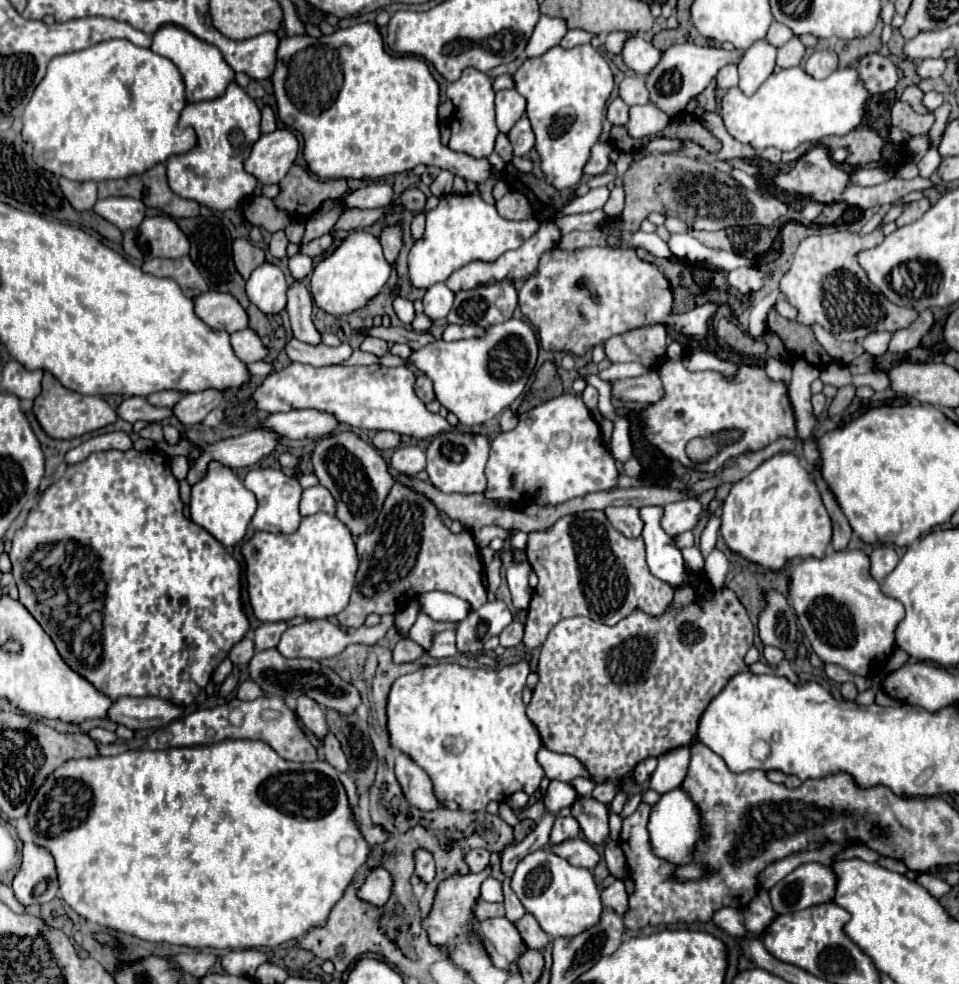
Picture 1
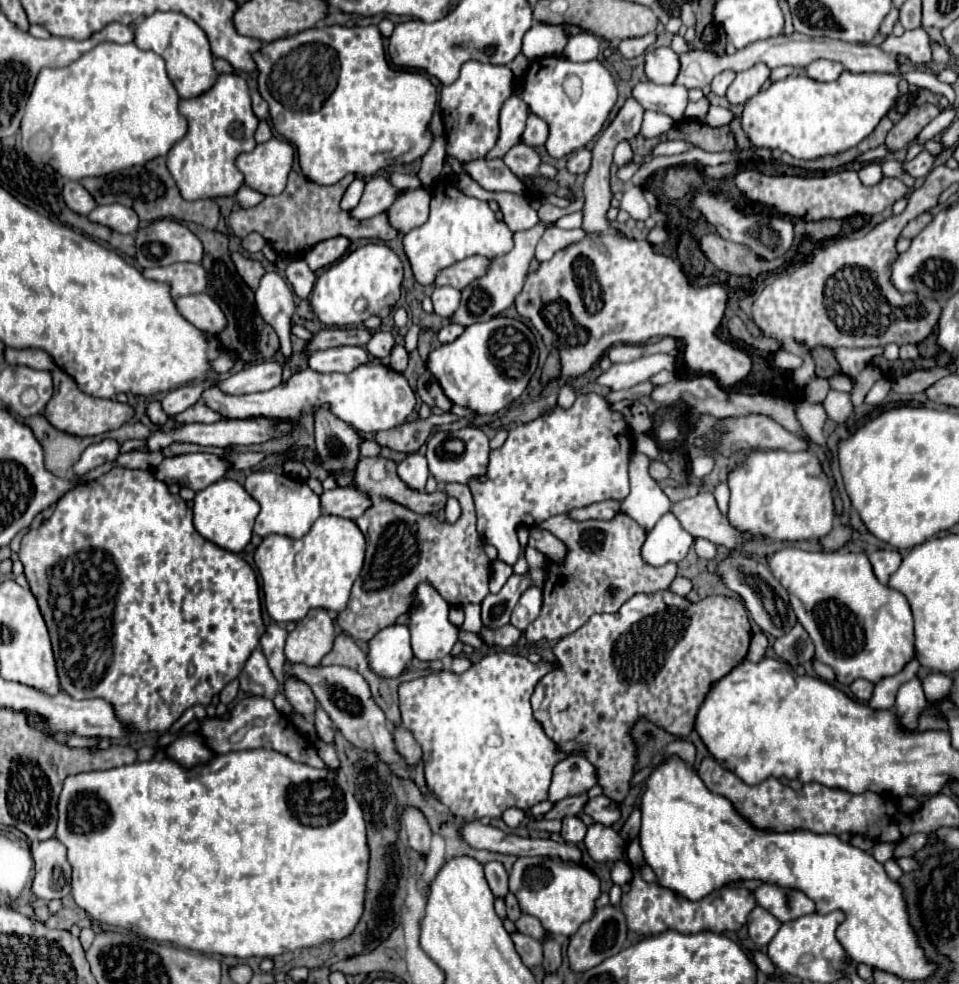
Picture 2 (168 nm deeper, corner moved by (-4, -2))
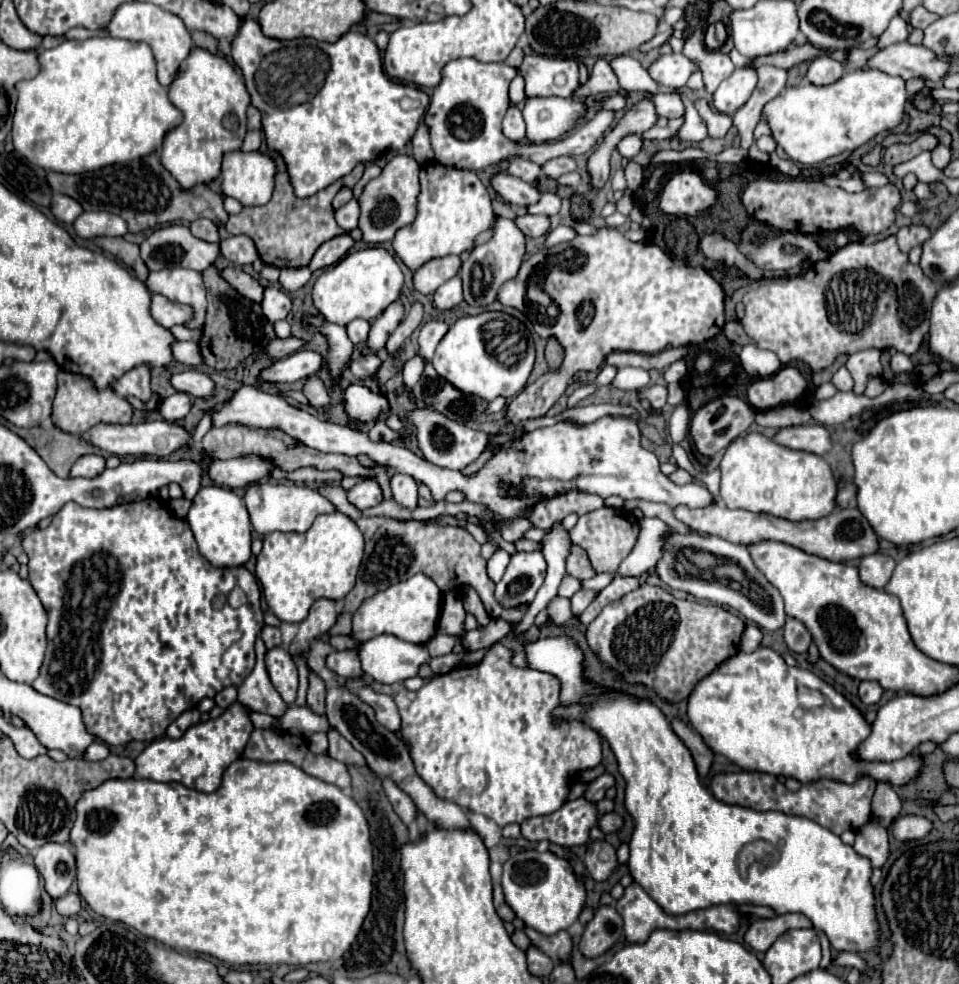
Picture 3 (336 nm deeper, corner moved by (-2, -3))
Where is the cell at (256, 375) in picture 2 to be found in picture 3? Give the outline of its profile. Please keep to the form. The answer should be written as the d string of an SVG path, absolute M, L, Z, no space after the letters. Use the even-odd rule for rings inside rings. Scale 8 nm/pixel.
M299 350L287 358L275 360L269 368L263 368L259 378L273 384L291 384L311 376L321 368L321 356L311 350Z

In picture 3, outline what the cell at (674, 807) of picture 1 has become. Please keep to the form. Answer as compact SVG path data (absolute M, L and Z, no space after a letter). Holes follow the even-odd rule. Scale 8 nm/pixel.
M543 638L539 642L525 646L529 666L551 672L561 680L561 708L555 714L583 720L589 728L603 734L611 750L617 756L619 772L627 782L625 806L635 820L635 830L629 842L629 870L635 882L639 882L645 892L669 914L685 914L691 910L707 908L713 904L761 904L771 906L777 914L801 912L805 914L815 930L827 934L831 946L839 952L871 952L879 948L881 942L881 924L875 910L875 888L871 884L871 860L857 854L853 846L843 844L839 836L831 830L819 826L817 822L801 816L785 816L781 812L757 812L737 804L725 804L701 784L701 778L695 770L695 762L685 748L685 744L671 730L671 724L663 712L647 700L635 700L617 692L601 692L597 686L583 680L581 660L583 654L571 638ZM765 840L771 842L779 858L774 865L761 867L753 864L749 868L747 879L741 878L737 858L743 846Z

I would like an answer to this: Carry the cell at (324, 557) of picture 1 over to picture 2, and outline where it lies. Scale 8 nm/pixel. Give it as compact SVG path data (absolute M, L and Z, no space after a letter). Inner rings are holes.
M321 515L305 539L267 535L255 551L255 565L263 579L265 607L277 623L301 621L309 609L323 607L339 613L347 607L353 581L364 565L366 541L355 521Z

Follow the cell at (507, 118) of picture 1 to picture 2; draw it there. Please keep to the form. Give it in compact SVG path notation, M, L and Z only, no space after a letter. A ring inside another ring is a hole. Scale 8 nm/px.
M511 95L503 109L501 109L501 133L495 149L485 155L485 159L502 158L513 145L521 141L521 135L525 131L525 121L527 121L529 109L521 97Z

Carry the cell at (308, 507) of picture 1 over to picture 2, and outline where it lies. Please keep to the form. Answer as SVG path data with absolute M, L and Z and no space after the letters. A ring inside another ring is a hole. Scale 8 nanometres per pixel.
M335 487L331 491L325 491L321 495L321 507L323 513L339 515L347 519L361 517L371 507L371 497L359 489L353 487Z

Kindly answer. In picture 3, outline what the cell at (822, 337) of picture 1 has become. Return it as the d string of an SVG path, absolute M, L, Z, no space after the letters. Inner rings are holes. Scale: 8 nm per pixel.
M869 348L869 350L855 352L855 354L849 356L845 366L847 366L847 370L851 372L851 376L855 380L855 386L853 386L855 394L863 394L865 392L867 380L871 376L881 376L879 356L881 356L881 350L877 350L877 348Z

